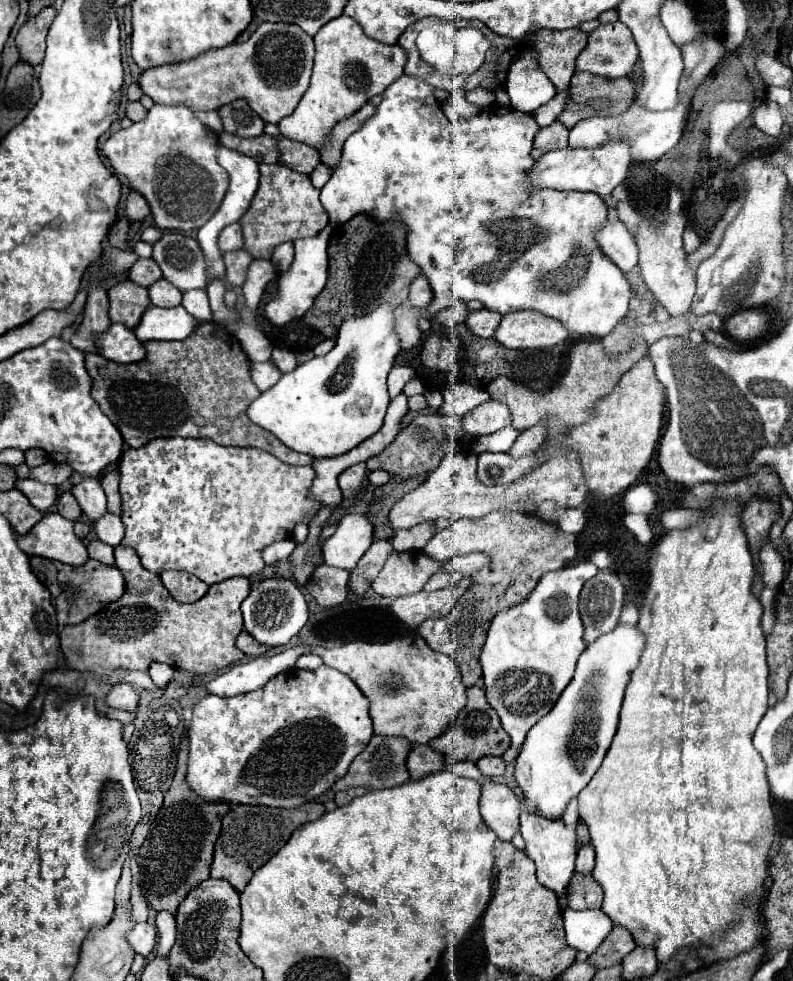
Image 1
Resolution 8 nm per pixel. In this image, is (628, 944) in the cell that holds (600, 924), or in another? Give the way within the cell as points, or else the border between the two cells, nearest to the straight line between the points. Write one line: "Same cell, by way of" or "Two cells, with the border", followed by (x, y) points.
Two cells, with the border (589, 956), (594, 954), (594, 951), (597, 951), (597, 948), (602, 945), (606, 937), (612, 932), (614, 925)

